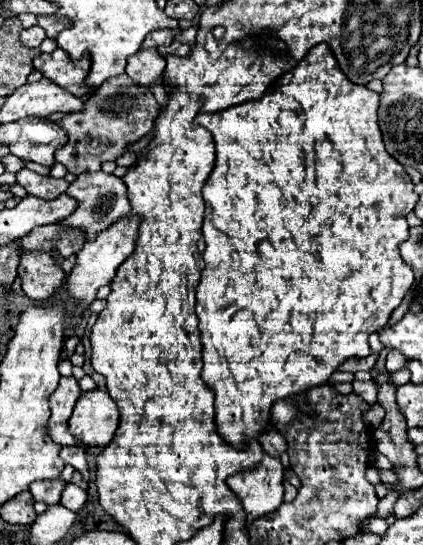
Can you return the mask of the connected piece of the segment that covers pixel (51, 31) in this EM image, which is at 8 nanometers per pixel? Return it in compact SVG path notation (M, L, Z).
M40 16L38 18L38 26L42 26L46 30L48 38L56 38L68 26L68 20L66 18L58 18L58 16Z

